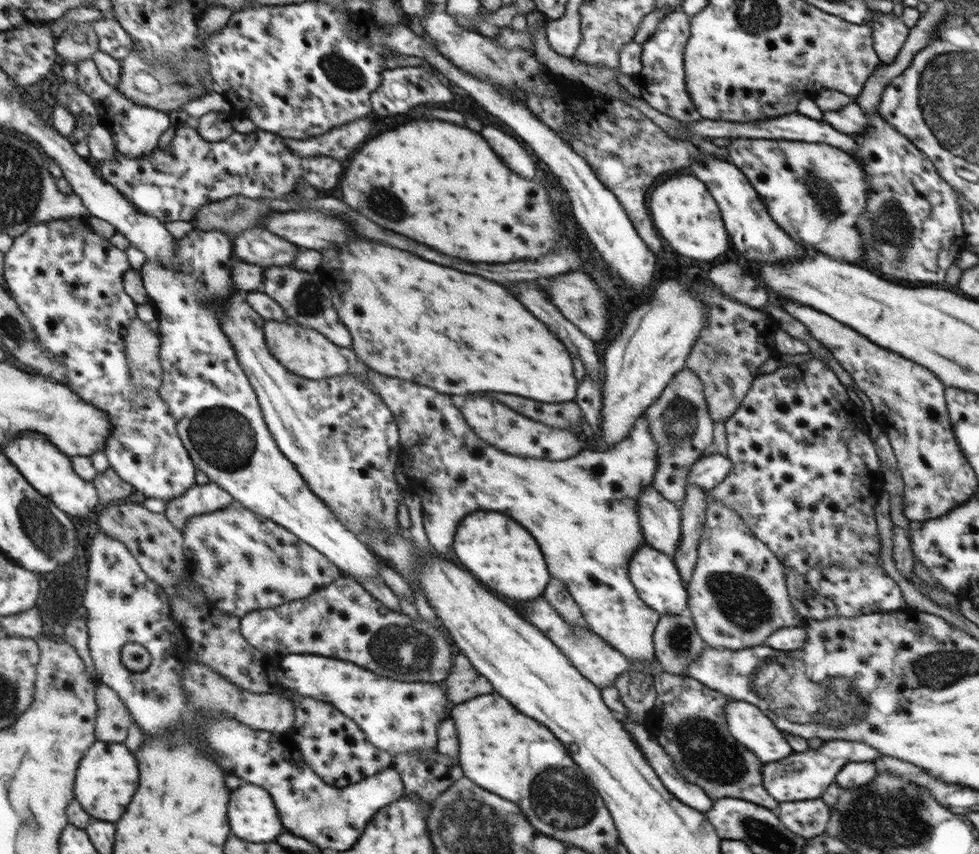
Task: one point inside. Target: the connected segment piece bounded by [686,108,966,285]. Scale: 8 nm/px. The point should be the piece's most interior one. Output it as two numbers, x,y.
912,231

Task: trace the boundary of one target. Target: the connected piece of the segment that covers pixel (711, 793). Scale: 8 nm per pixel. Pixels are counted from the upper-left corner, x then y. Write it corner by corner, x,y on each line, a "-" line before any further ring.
661,672
653,677
657,699
644,719
645,729
671,758
676,770
697,784
712,799
741,798
776,812
779,802
762,788
762,764
738,742
727,725
726,706
730,700
695,678

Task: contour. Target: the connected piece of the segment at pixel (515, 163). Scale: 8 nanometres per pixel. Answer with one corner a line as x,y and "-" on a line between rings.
486,126
482,134
484,138
488,138
488,142
492,142
492,146
496,146
496,150
500,150
500,154
504,154
504,162
508,162
508,166
512,166
516,174
522,174
524,178
534,178
536,166
530,158
530,152
526,152
512,136
492,126

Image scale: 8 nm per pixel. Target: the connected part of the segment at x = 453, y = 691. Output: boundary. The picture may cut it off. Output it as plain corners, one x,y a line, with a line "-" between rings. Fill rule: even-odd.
459,652
456,655
455,668
444,684
448,690
447,698
454,704
495,693
491,681
475,669
467,655

